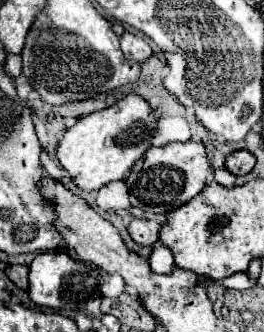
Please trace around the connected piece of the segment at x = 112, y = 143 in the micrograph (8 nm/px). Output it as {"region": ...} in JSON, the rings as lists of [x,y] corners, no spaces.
{"region":[[[128,94],[114,106],[86,114],[72,128],[68,128],[58,144],[58,160],[70,172],[78,188],[88,192],[100,190],[108,182],[124,180],[134,162],[144,158],[146,150],[152,146],[150,140],[156,130],[158,116],[150,104],[138,94]]]}

